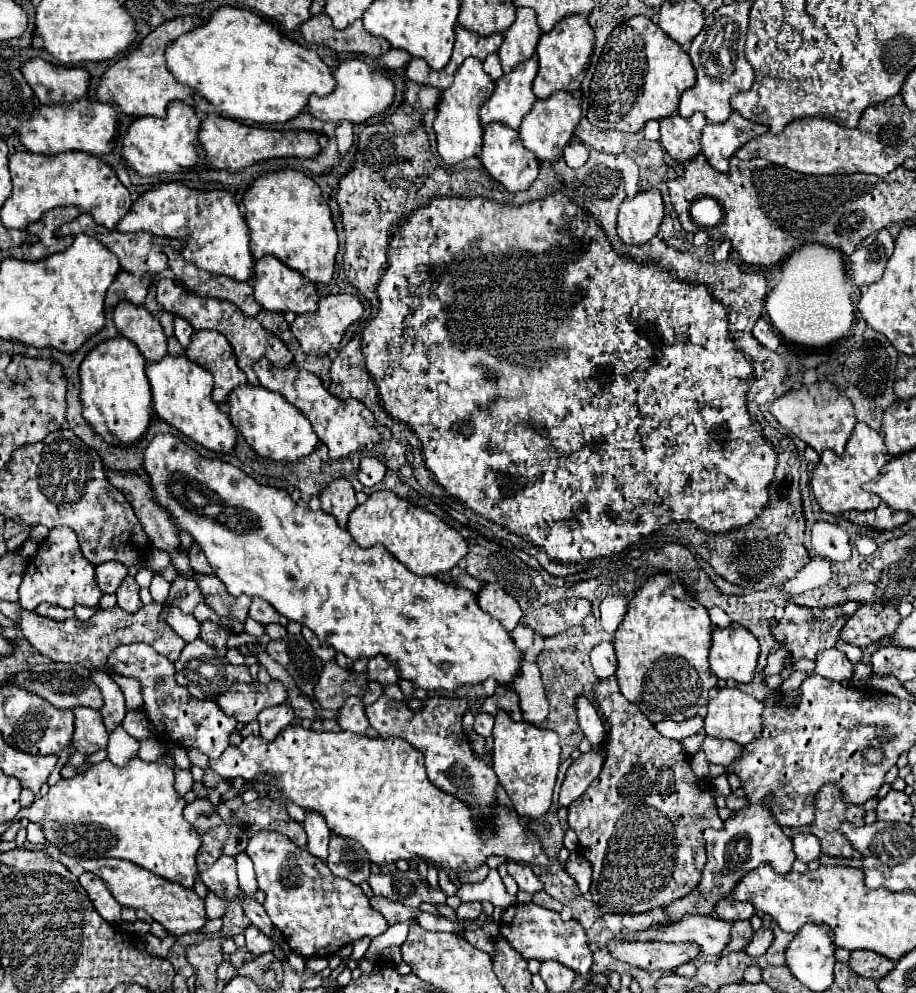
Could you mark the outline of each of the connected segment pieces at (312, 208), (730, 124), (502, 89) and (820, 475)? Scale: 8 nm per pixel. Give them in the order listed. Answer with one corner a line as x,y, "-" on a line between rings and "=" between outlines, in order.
279,170
261,174
243,192
243,206
251,230
251,254
255,260
271,254
289,268
301,272
309,282
329,284
335,272
339,240
321,190
305,172
=
731,112
731,118
723,124
707,124
701,134
701,154
707,162
719,170
729,170
729,158
749,140
769,132
767,126
755,124
739,116
739,112
=
529,58
519,64
513,72
503,74
495,82
495,90
485,104
479,108
479,118
483,124
503,122
509,128
519,128
521,118
531,110
537,100
531,92
533,78
537,74
537,58
=
857,422
847,448
841,456
837,456
831,450
825,450
821,454
821,462
815,466
813,476
811,476
811,490
815,494
817,504
821,506
823,512
831,512
831,514
847,514
849,510
873,510
879,506
879,496
875,496
873,492
863,490
865,482
871,482
879,476
881,468
891,460
891,454
885,448
883,442
883,434
873,430
871,426
867,426
865,422

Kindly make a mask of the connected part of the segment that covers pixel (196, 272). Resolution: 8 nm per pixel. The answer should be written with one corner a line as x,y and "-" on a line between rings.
179,252
169,254
169,266
175,278
193,294
203,298
221,298
237,304
247,316
257,316
261,304
253,298
253,288
249,282
237,282
229,276
213,276
211,272
199,270
195,264
187,262

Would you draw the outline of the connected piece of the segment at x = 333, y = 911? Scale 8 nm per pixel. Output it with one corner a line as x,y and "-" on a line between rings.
255,832
247,854
255,864
259,890
267,894
263,906
295,954
303,958
331,956
357,938
375,938
387,930
387,920
369,904
361,886
337,878
323,860
315,860
281,832

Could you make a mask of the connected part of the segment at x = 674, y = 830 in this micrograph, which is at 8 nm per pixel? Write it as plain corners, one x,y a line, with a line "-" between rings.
615,676
597,680
593,698
611,726
611,732
603,742
605,762
601,774
591,782
585,794
569,806
567,820
579,836
581,854
593,866
593,884
589,894
601,912
649,912
655,906
667,906
687,896
687,892
693,892
707,862
703,830
711,826
721,828
723,820
717,814
709,780
695,776
687,760
689,754
681,742
661,736
655,724
651,724
651,720
647,720
647,716
643,716
635,704
623,698

